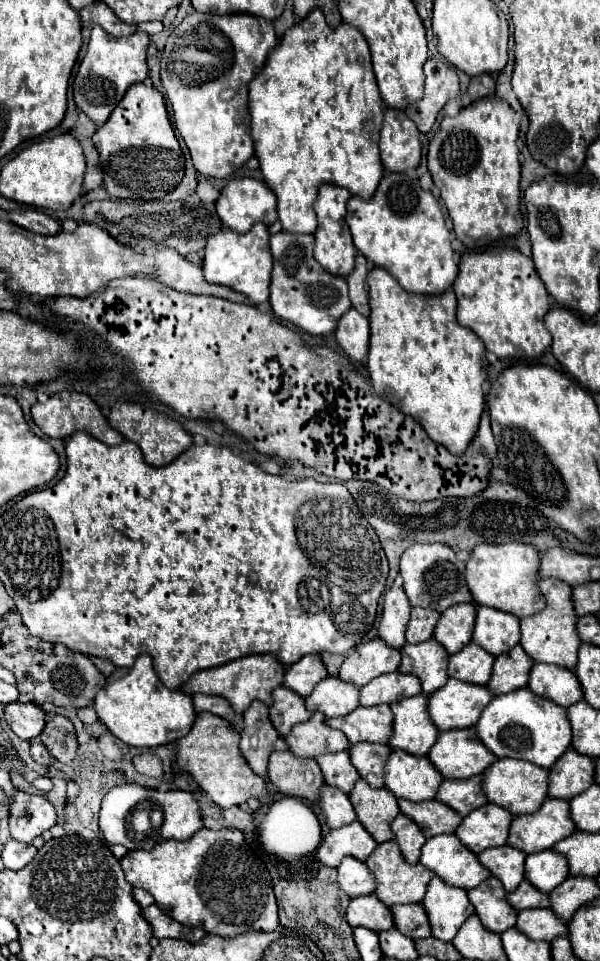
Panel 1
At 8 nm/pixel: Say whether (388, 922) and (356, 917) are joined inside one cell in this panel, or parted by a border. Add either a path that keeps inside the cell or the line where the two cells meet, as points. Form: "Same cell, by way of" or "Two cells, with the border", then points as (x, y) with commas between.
Same cell, by way of (372, 917)

